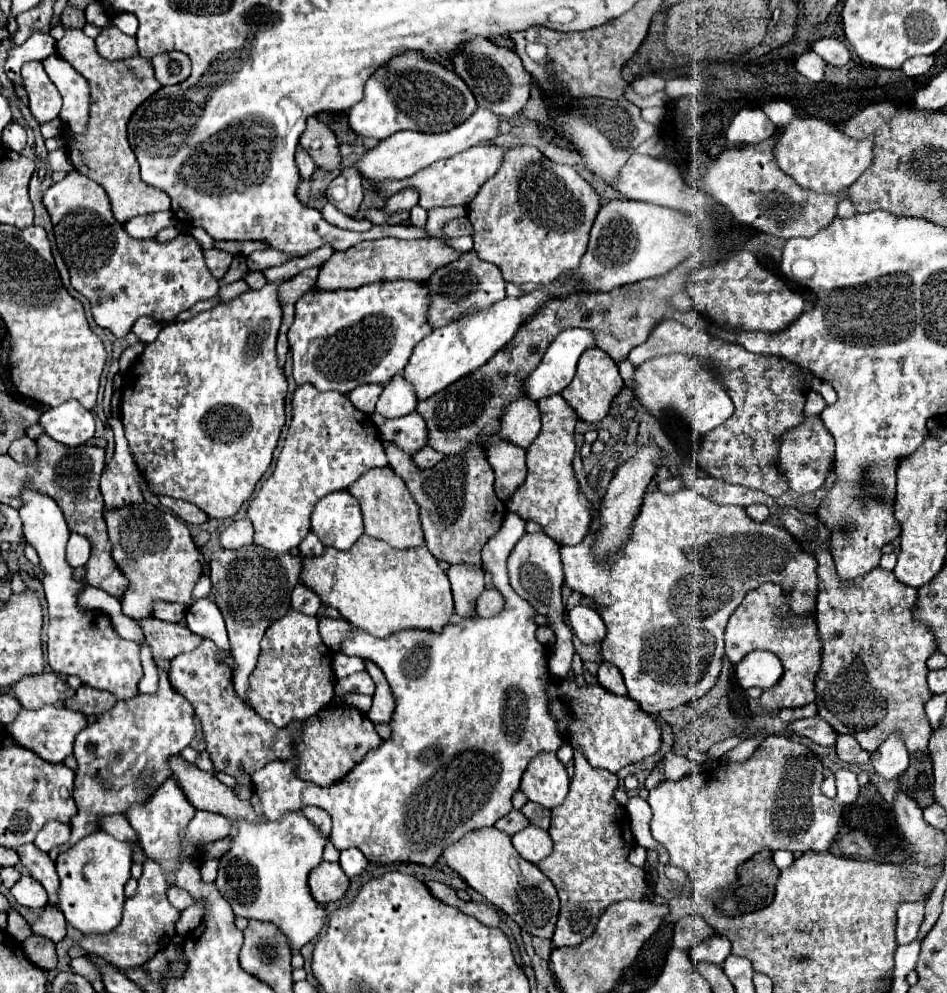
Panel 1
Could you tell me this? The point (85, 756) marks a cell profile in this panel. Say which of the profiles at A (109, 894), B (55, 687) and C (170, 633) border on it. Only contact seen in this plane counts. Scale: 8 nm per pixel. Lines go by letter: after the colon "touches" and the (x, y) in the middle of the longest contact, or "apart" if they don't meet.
A: touches (83, 837)
B: apart
C: touches (162, 668)

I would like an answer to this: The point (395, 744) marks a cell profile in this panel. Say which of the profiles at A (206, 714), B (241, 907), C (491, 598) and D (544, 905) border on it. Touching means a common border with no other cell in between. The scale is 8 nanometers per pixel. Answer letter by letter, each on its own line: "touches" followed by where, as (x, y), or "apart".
A: touches (312, 782)
B: touches (280, 816)
C: touches (500, 608)
D: touches (462, 836)

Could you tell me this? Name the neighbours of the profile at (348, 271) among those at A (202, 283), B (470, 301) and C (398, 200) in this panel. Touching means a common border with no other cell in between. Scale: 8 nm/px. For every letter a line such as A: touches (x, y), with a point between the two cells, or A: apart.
A: apart
B: touches (442, 266)
C: apart

